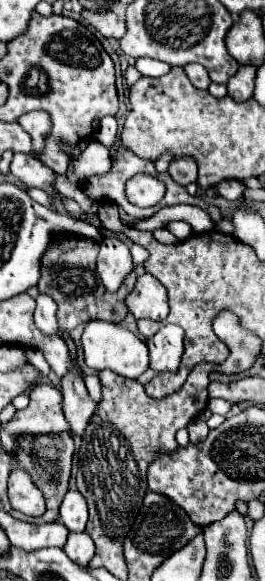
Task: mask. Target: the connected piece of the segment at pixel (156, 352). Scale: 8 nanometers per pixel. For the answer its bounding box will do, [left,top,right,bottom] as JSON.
[137,324,183,385]

